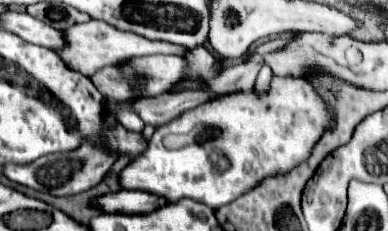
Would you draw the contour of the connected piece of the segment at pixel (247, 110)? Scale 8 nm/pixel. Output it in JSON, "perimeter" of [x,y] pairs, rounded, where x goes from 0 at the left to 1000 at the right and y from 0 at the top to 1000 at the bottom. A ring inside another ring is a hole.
{"perimeter":[[[701,320],[691,398],[665,398],[660,381],[649,381],[577,407],[402,554],[397,589],[381,606],[376,658],[366,658],[366,675],[356,675],[345,710],[330,710],[309,745],[309,797],[320,823],[397,831],[407,848],[428,848],[438,874],[500,857],[557,909],[572,883],[593,883],[613,848],[644,831],[649,814],[675,797],[675,779],[696,762],[732,762],[768,710],[789,701],[820,606],[845,563],[856,563],[861,537],[866,511],[856,494],[856,468],[794,346],[784,346],[778,329]],[[562,693],[572,693],[582,727],[567,727]]]}

